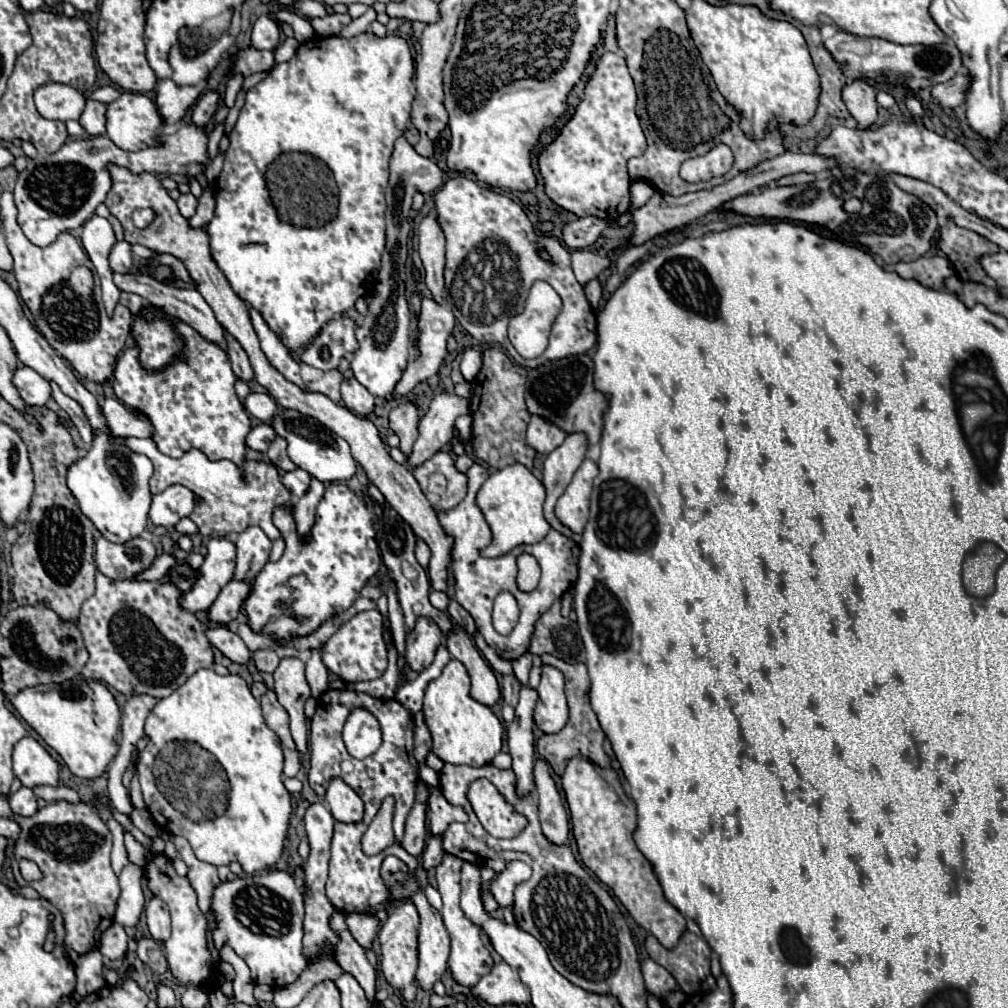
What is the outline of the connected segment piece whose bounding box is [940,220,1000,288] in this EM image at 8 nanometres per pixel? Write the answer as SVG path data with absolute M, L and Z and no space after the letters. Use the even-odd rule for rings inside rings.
M946 222L946 228L940 228L940 250L950 258L956 268L958 278L980 282L996 288L992 278L982 270L978 258L984 254L996 254L1000 248L986 240L984 236L958 228L954 222Z

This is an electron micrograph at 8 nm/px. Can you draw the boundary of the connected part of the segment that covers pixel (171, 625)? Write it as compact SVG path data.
M98 572L96 592L82 604L78 618L90 652L82 676L108 684L124 696L150 694L166 698L196 670L210 668L214 664L212 646L200 620L180 606L180 596L182 592L176 594L168 578L158 582L114 582Z

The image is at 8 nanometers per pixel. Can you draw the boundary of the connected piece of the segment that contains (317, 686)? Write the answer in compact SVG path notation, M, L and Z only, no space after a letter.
M316 650L316 654L312 654L306 662L306 680L310 684L312 698L318 698L322 692L328 690L328 670L320 658L320 650Z

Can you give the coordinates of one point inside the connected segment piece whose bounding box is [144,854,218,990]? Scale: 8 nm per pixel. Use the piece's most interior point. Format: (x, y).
(187, 952)

